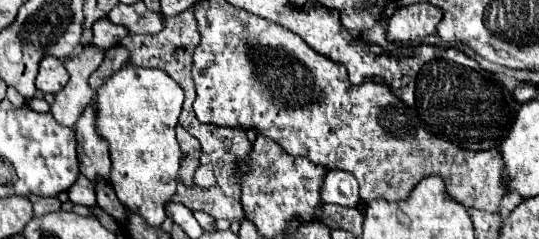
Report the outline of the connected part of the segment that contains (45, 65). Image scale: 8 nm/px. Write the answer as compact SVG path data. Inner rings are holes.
M44 56L44 60L40 62L40 70L36 76L36 88L42 90L44 94L56 94L60 92L66 84L68 84L68 72L62 64L62 60L52 58L52 56Z

